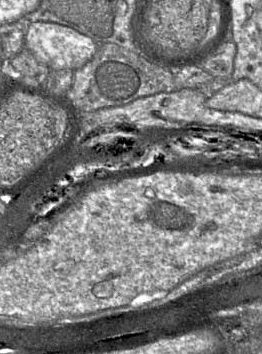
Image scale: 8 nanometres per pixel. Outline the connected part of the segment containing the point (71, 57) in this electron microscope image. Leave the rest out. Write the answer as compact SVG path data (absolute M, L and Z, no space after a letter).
M32 22L26 27L25 49L50 70L76 70L93 58L98 45L73 28L54 22Z

